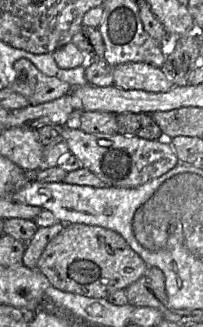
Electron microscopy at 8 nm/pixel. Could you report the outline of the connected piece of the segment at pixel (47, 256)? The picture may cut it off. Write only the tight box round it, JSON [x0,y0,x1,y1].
[37,223,147,299]

